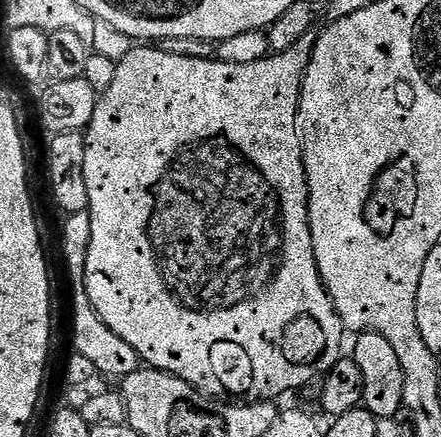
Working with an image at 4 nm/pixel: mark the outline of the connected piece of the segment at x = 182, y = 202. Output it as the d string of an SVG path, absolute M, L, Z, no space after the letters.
M314 32L306 33L295 44L294 49L284 53L271 53L262 57L257 63L225 63L218 59L193 59L185 55L173 55L161 47L131 49L123 58L121 56L118 58L113 83L109 83L109 87L102 90L101 96L98 98L98 105L92 113L92 121L85 128L85 187L89 187L87 212L91 215L91 238L89 239L89 255L85 267L85 283L87 284L87 294L91 300L91 305L97 311L100 319L109 327L109 331L113 331L121 339L125 339L125 343L129 343L129 347L133 347L133 351L137 351L140 362L144 366L172 373L174 377L180 377L186 381L195 379L199 369L208 369L215 376L216 383L228 393L228 395L226 394L228 398L242 399L247 403L274 402L275 397L283 397L286 393L293 392L294 389L295 392L301 391L307 385L318 382L327 374L339 362L339 358L344 352L343 336L345 336L345 330L337 311L333 307L333 299L329 299L329 295L325 291L323 280L317 271L317 261L313 255L313 235L309 231L309 207L307 206L307 180L303 166L303 148L299 142L299 130L297 128L299 123L299 96L303 86L303 76L309 67L311 52L315 50L315 38Z

